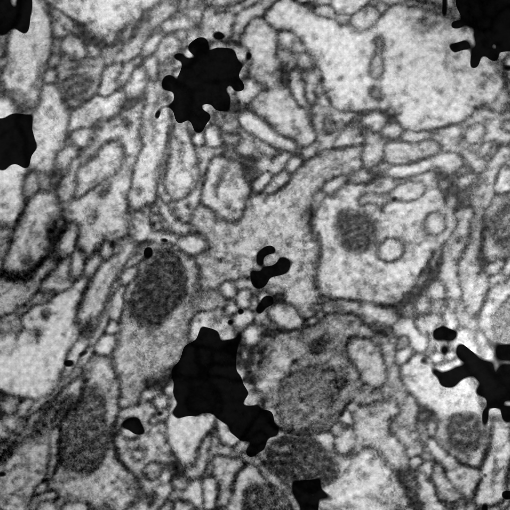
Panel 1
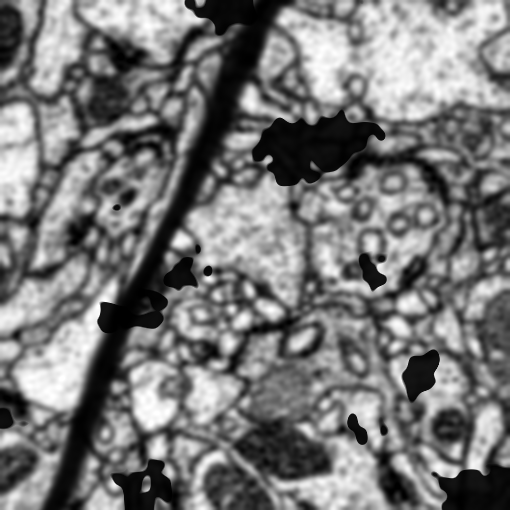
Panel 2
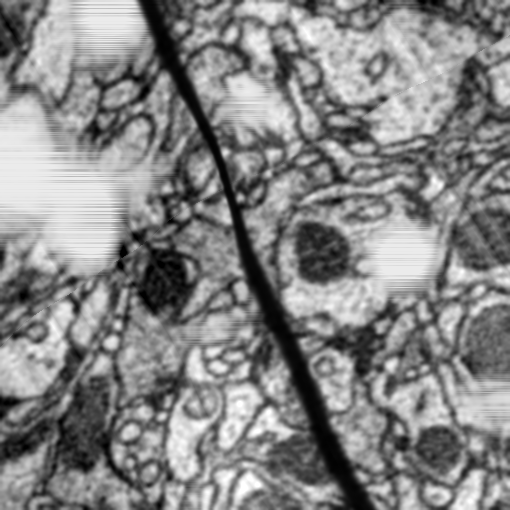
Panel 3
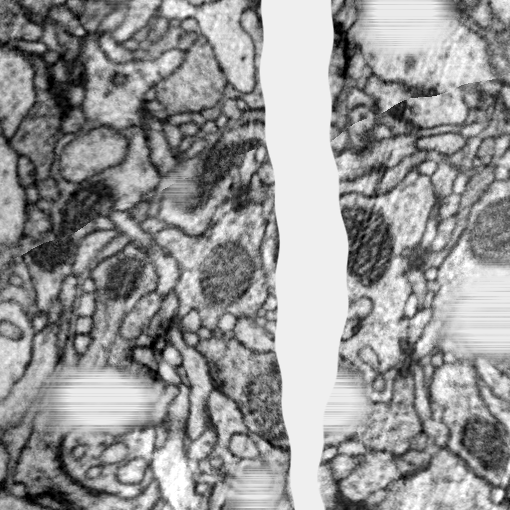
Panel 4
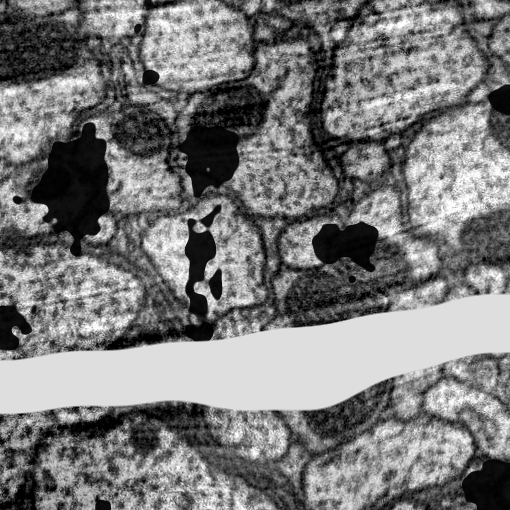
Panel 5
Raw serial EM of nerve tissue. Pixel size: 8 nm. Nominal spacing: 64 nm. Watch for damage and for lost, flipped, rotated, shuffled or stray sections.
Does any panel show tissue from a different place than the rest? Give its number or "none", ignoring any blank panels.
5

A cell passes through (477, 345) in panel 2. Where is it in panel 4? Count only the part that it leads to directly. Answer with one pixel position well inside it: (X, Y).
(499, 385)

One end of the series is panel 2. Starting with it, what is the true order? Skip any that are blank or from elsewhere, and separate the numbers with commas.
2, 1, 3, 4

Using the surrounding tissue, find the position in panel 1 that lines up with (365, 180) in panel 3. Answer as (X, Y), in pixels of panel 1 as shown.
(398, 161)

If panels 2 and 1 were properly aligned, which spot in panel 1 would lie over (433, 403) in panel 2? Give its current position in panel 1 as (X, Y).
(448, 409)

